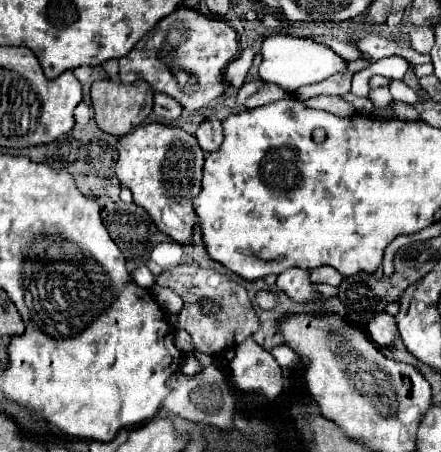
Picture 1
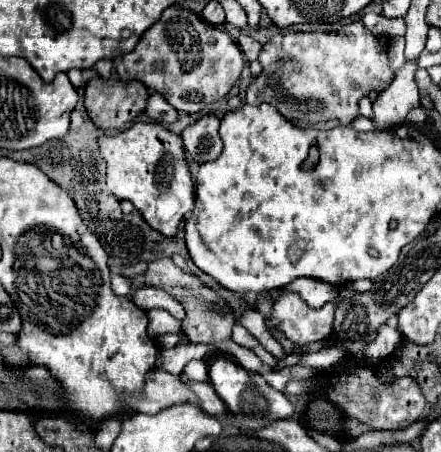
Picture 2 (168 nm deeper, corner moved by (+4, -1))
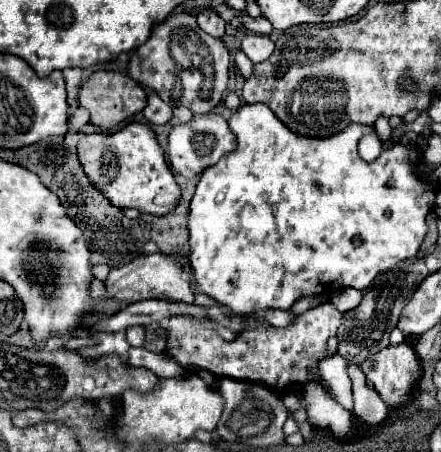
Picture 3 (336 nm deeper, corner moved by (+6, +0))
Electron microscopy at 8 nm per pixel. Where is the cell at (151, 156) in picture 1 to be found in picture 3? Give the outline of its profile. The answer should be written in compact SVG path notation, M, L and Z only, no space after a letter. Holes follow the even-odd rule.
M131 122L111 134L87 134L79 142L77 152L93 186L101 190L115 206L135 208L141 214L165 216L179 204L181 188L175 182L155 132L147 124Z

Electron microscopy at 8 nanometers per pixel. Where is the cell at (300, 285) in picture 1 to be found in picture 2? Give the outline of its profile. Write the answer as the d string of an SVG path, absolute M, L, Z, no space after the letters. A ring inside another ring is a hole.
M287 293L275 301L271 319L265 319L269 331L281 331L295 345L309 345L325 341L333 333L333 319L339 299L323 305L321 309L307 307L299 295Z

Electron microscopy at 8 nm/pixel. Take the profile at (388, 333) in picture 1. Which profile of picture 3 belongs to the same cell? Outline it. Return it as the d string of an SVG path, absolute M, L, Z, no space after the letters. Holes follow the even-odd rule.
M407 342L387 346L369 356L361 364L361 370L365 372L367 380L373 382L383 402L391 408L397 408L411 400L413 384L419 380L421 374L419 358Z

